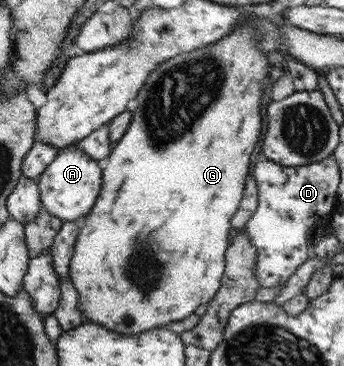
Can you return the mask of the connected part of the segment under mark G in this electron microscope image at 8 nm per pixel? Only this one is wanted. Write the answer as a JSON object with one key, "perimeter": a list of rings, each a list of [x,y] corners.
{"perimeter":[[[251,20],[249,24],[245,22],[245,24],[241,24],[239,28],[235,28],[235,34],[231,34],[231,38],[226,37],[227,40],[215,42],[215,44],[204,47],[202,50],[205,52],[215,52],[215,54],[195,54],[195,51],[179,54],[174,56],[174,59],[167,60],[166,63],[163,63],[157,67],[157,71],[155,71],[150,78],[147,79],[145,86],[143,86],[142,90],[139,91],[139,95],[136,97],[139,106],[135,108],[133,112],[133,118],[131,119],[131,123],[129,123],[129,128],[125,131],[125,134],[116,142],[112,148],[111,154],[109,155],[109,160],[107,160],[107,166],[102,170],[102,192],[98,196],[97,202],[94,204],[93,210],[90,211],[89,215],[85,216],[85,220],[82,222],[82,228],[79,229],[79,235],[77,235],[77,243],[75,243],[75,253],[73,253],[73,257],[71,257],[71,263],[69,263],[69,278],[74,282],[74,286],[78,289],[80,298],[80,307],[82,316],[86,318],[85,322],[93,322],[93,324],[105,324],[103,328],[111,328],[111,332],[119,332],[119,334],[125,334],[125,336],[135,336],[135,334],[141,334],[141,332],[145,330],[151,330],[151,328],[164,327],[168,322],[175,322],[177,320],[183,320],[189,316],[194,315],[194,313],[200,312],[203,308],[205,308],[208,302],[214,298],[217,294],[219,287],[222,286],[222,278],[223,278],[223,268],[226,268],[226,254],[225,250],[227,250],[227,246],[229,246],[229,232],[231,232],[231,218],[234,218],[234,215],[237,214],[239,210],[239,202],[242,202],[245,194],[245,180],[247,180],[247,174],[249,174],[249,160],[251,160],[251,154],[253,154],[253,150],[255,150],[255,144],[257,144],[257,140],[259,140],[259,136],[261,136],[261,128],[263,128],[263,118],[261,118],[261,90],[263,90],[263,86],[261,86],[261,80],[267,76],[267,58],[265,58],[265,54],[261,52],[257,52],[257,46],[259,46],[259,42],[257,42],[257,38],[253,38],[253,32],[255,29],[259,30],[259,28],[255,28],[253,26],[255,24],[255,20]]]}

